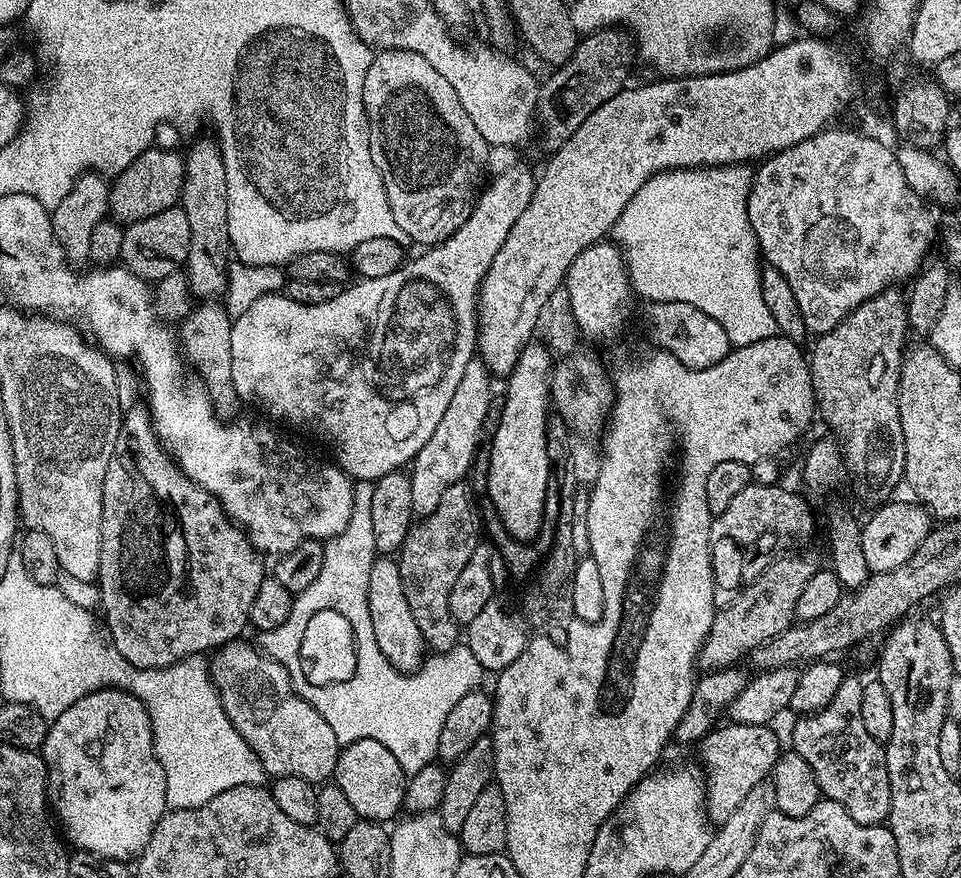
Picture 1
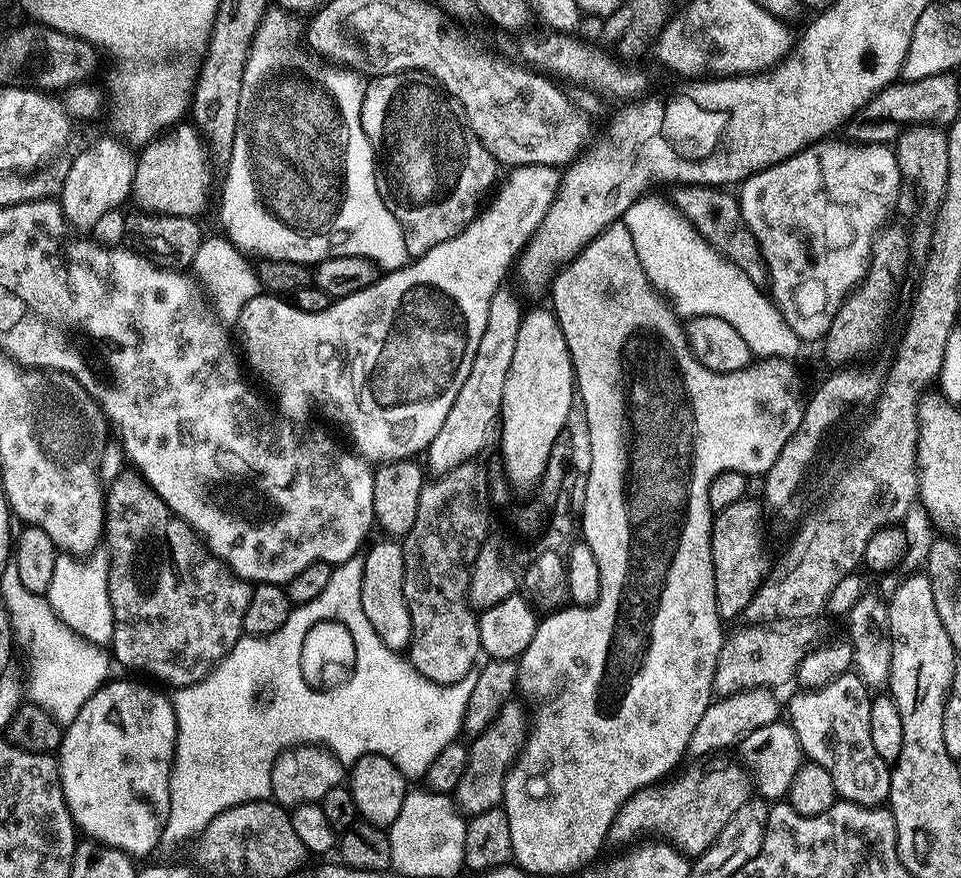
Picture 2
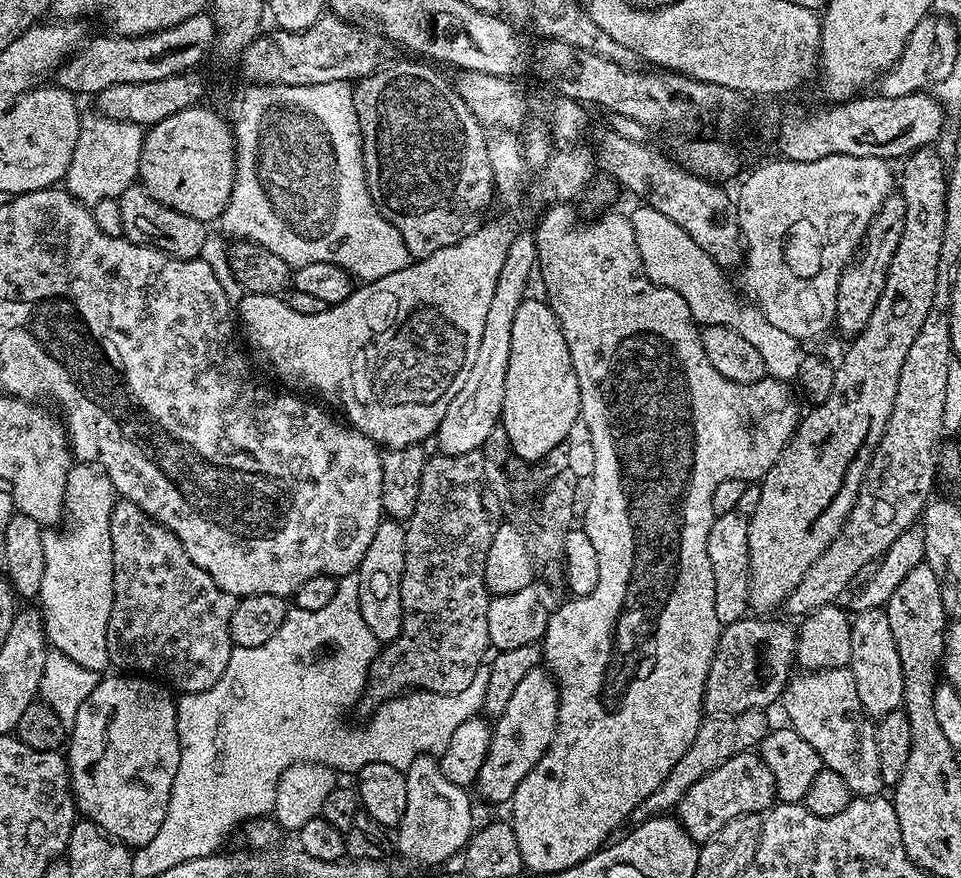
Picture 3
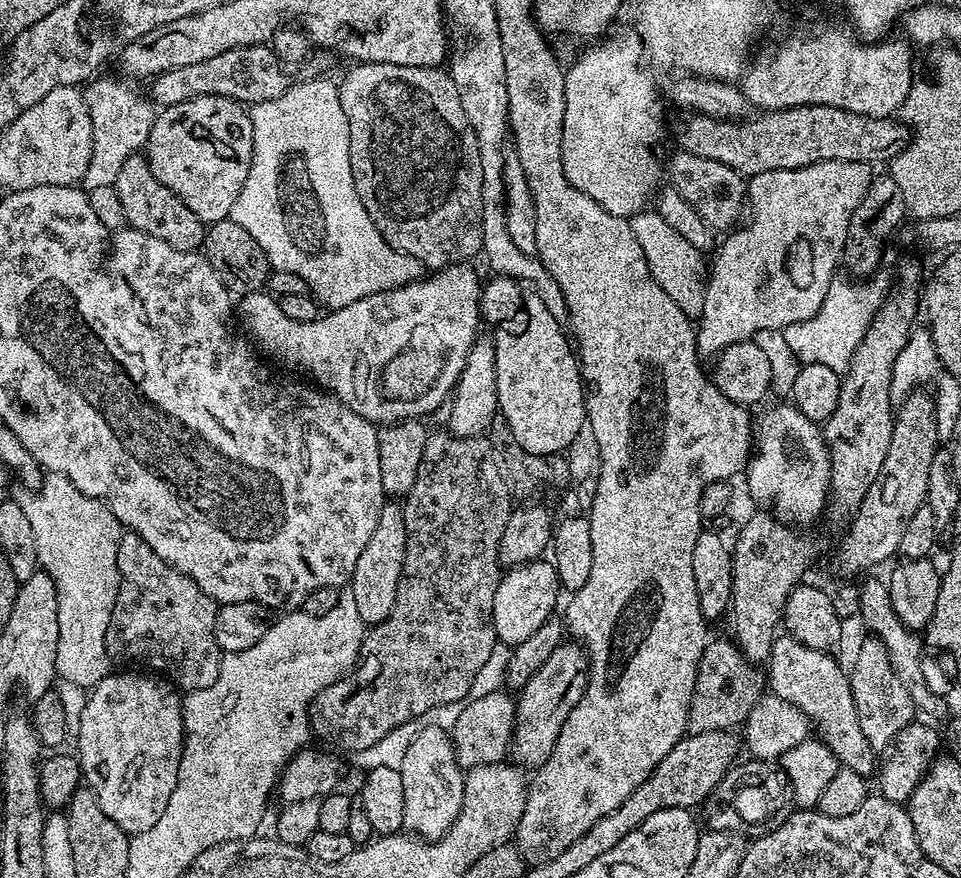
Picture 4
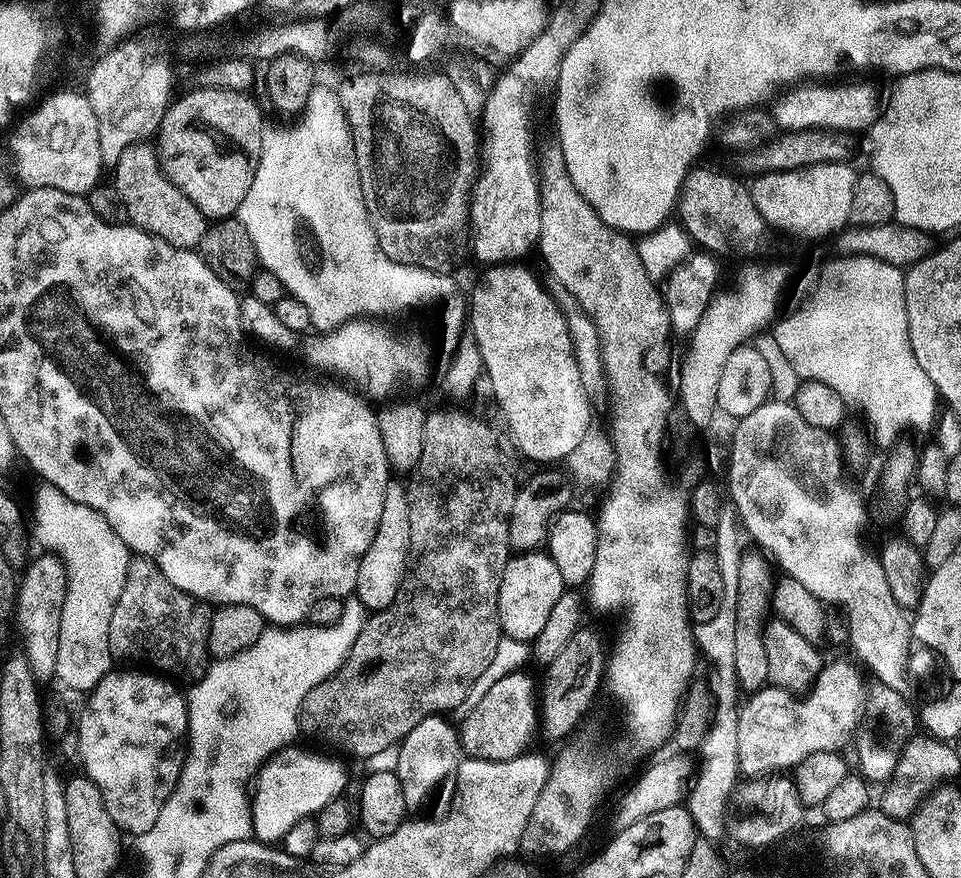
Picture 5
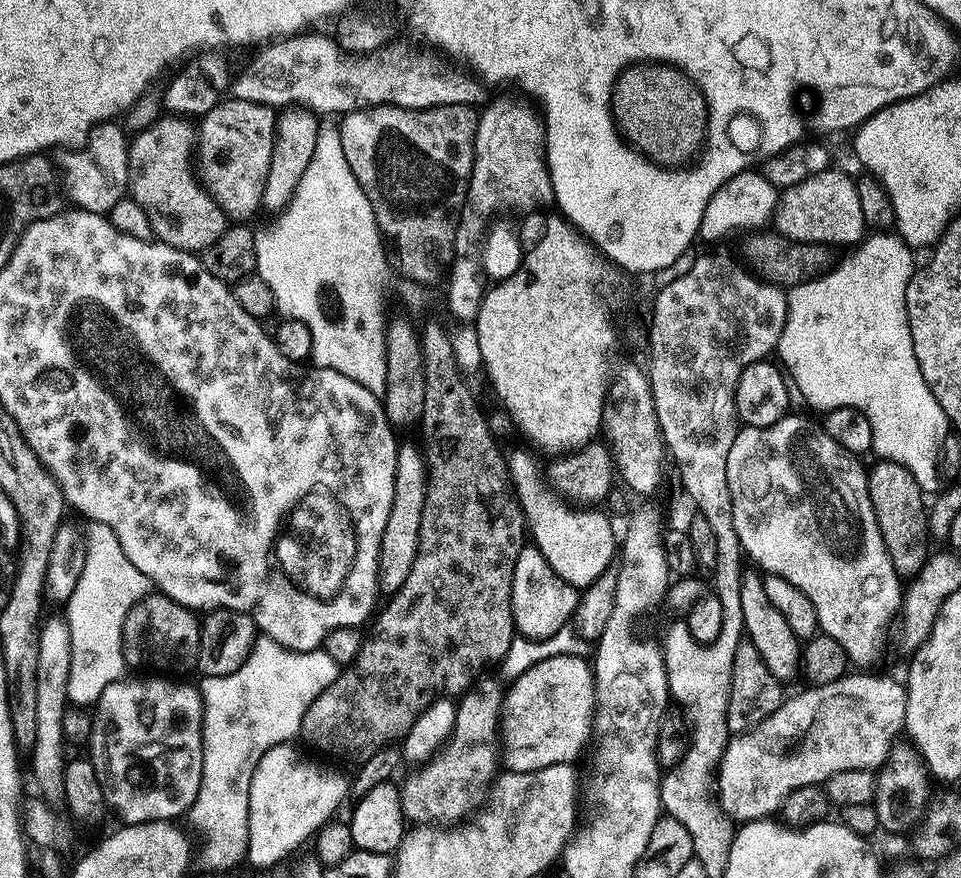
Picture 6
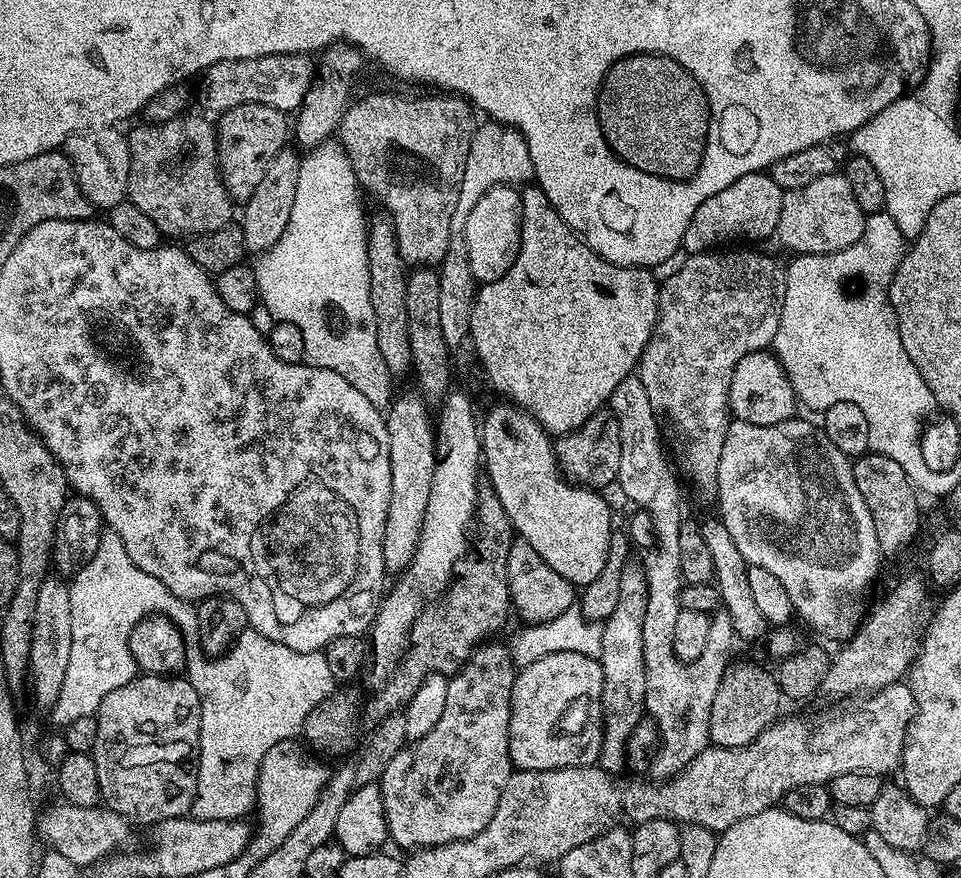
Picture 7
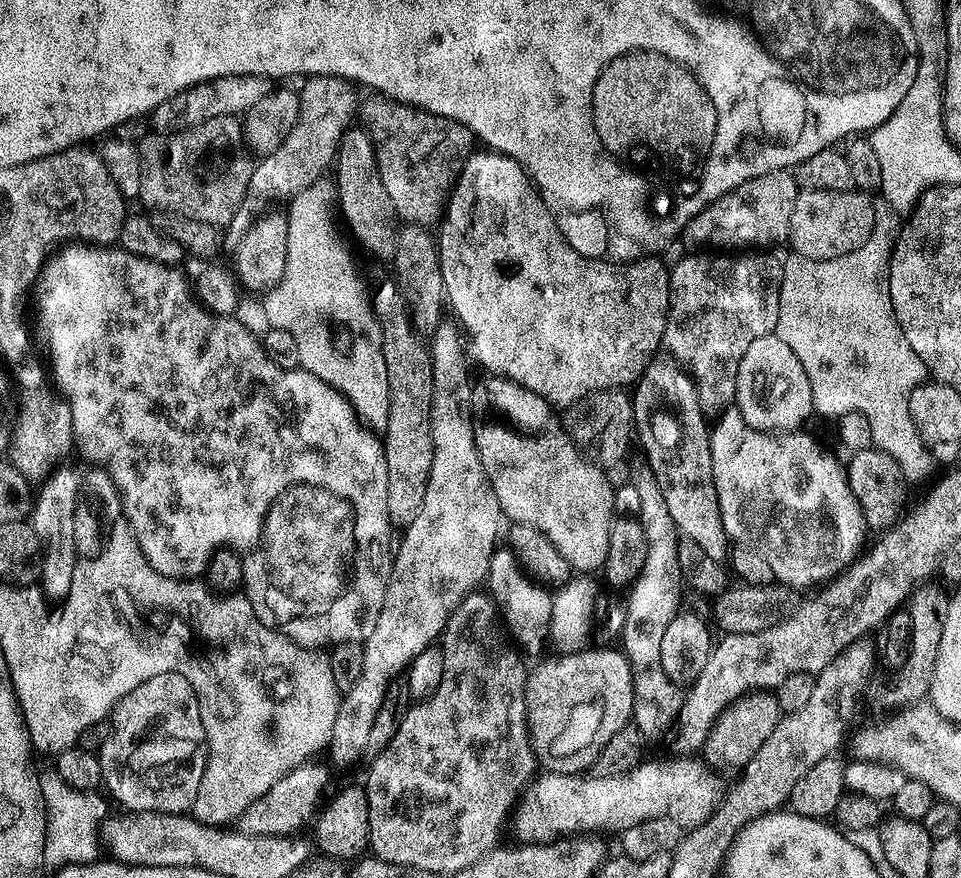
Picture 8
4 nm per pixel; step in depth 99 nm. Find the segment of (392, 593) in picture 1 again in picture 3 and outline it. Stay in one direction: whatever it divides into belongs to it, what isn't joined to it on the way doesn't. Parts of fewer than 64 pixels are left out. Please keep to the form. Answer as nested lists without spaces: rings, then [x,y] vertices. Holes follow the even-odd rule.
[[[381,519],[378,530],[374,530],[374,538],[370,546],[366,546],[366,554],[360,559],[360,567],[355,573],[358,578],[358,606],[362,622],[370,626],[370,634],[374,634],[377,642],[393,640],[399,634],[402,624],[400,579],[406,558],[404,530],[405,525],[399,520]]]

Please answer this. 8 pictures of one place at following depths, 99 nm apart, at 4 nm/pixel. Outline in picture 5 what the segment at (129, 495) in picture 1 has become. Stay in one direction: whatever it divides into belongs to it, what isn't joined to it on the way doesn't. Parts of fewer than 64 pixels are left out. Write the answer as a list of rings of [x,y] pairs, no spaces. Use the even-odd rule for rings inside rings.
[[[133,555],[126,570],[126,586],[122,586],[122,594],[114,606],[114,614],[110,618],[110,634],[108,649],[112,651],[113,661],[129,660],[129,665],[143,666],[157,674],[181,672],[188,682],[195,682],[208,671],[210,657],[208,655],[208,621],[209,613],[205,605],[195,596],[186,594],[158,570],[153,560],[145,556]]]

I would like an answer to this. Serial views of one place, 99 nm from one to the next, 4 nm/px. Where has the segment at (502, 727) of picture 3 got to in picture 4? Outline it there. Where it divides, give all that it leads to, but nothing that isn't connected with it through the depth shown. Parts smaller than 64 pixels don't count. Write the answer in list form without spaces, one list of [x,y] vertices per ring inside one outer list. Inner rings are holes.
[[[576,642],[559,644],[554,654],[546,658],[538,674],[534,674],[534,678],[530,678],[530,682],[519,689],[520,696],[515,697],[516,721],[510,745],[513,765],[524,770],[535,770],[543,766],[546,758],[550,758],[550,750],[554,750],[554,742],[558,742],[558,734],[562,734],[566,718],[570,718],[570,710],[578,706],[587,685],[587,652]]]

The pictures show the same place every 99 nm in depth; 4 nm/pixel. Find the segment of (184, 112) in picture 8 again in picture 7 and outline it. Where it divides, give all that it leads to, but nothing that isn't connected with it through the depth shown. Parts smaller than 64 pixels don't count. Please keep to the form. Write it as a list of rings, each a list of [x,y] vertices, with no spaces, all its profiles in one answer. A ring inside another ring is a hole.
[[[274,54],[262,58],[227,60],[207,69],[203,73],[204,100],[216,111],[223,114],[234,106],[243,104],[265,104],[285,114],[299,109],[314,79],[314,60],[311,55]]]

